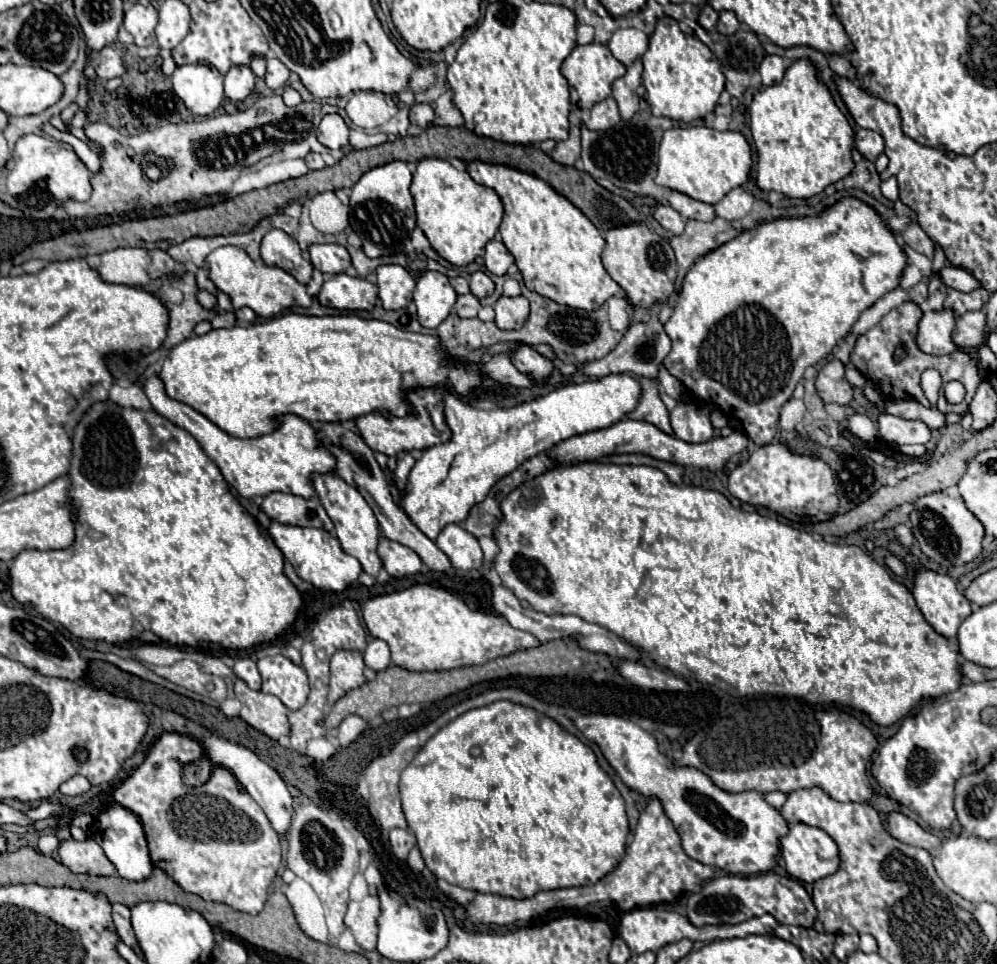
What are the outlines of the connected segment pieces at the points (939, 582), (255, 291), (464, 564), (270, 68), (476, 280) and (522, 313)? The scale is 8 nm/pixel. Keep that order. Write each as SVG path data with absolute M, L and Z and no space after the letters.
M919 567L919 569L917 569L917 575L915 575L913 597L915 597L915 603L917 603L919 611L923 613L925 621L927 621L939 635L943 635L943 637L947 637L947 639L957 637L959 625L971 615L971 603L959 593L955 579L951 579L949 575L939 575L939 573L935 573L935 571L929 571L929 569Z
M219 247L207 257L207 267L211 273L211 279L215 285L227 293L233 301L235 309L241 307L251 307L259 317L275 317L285 309L291 307L309 307L313 297L309 297L307 287L301 285L293 275L279 267L269 267L269 265L259 265L243 249L239 247Z
M445 525L435 543L449 557L451 565L457 571L479 569L483 563L483 551L479 547L479 541L461 525Z
M267 57L267 73L265 73L265 83L267 87L271 87L273 91L281 89L287 79L289 79L289 69L277 59L277 57Z
M475 271L471 275L471 293L479 299L489 297L493 293L493 281L485 271Z
M499 297L495 303L495 323L499 329L521 329L529 317L529 301L519 297Z

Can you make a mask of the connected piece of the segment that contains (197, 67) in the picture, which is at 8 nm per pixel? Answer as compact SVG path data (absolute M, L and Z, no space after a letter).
M207 63L179 65L173 75L173 89L195 115L211 115L225 99L223 75Z

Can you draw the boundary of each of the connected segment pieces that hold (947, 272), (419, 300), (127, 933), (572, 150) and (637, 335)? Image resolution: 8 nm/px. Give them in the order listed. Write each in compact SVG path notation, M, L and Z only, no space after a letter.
M945 267L941 271L941 277L943 277L943 283L947 283L951 289L957 289L957 291L975 291L981 287L981 283L965 269L961 267Z
M425 271L415 287L413 301L417 305L419 323L435 329L455 305L457 293L449 283L449 277L437 271Z
M115 903L113 905L113 923L115 923L115 929L117 929L119 937L123 939L123 943L127 943L129 947L137 947L135 933L131 929L131 921L129 921L129 907Z
M573 107L571 111L571 127L569 127L569 137L565 141L559 141L555 149L551 151L553 161L561 165L573 165L575 159L581 153L581 141L579 141L579 129L581 129L581 115L579 109Z
M657 305L653 309L653 315L651 315L653 319L649 319L649 323L631 323L629 329L625 331L623 339L619 341L619 345L609 355L605 355L603 359L583 365L581 367L583 373L585 375L595 375L595 377L605 377L605 375L611 375L611 373L633 373L637 377L647 377L647 379L657 381L659 367L661 367L663 359L667 357L667 353L671 351L671 339L663 331L663 325L657 317L659 309L661 309L661 305Z

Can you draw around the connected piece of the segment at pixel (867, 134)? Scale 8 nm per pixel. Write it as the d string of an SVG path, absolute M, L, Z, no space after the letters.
M857 129L853 135L853 147L869 161L875 161L879 153L883 153L883 137L871 129Z

